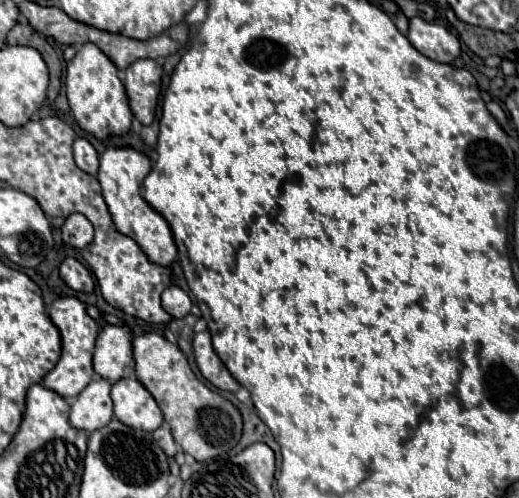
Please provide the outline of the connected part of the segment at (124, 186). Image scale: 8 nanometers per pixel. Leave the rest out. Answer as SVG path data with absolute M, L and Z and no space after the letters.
M108 147L100 157L100 169L98 169L96 177L102 185L102 195L110 209L116 231L134 239L152 263L170 267L176 259L176 243L174 243L172 231L170 231L166 219L160 213L156 213L140 195L142 181L146 179L148 173L150 173L150 161L146 155L142 155L134 149Z

